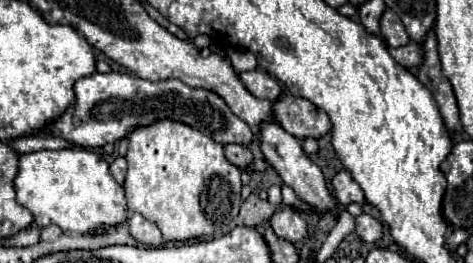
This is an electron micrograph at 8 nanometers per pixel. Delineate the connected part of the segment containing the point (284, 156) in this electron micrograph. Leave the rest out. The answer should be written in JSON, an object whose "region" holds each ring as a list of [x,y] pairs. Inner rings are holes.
{"region":[[[263,121],[259,125],[259,149],[263,151],[267,163],[279,173],[279,177],[283,179],[285,185],[293,187],[293,191],[303,199],[309,201],[309,205],[313,205],[319,213],[331,211],[331,207],[335,207],[335,201],[325,185],[325,177],[321,173],[321,169],[309,159],[309,155],[303,151],[301,143],[297,137],[293,137],[291,133],[287,133],[281,125],[277,125],[275,121]]]}

